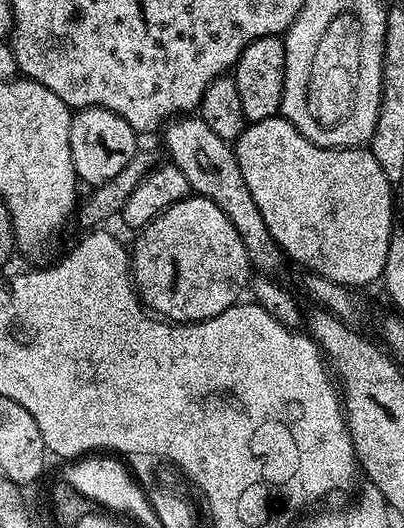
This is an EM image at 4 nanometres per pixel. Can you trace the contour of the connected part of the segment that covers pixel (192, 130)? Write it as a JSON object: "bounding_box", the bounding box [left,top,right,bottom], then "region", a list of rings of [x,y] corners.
{"bounding_box":[163,115,283,275],"region":[[[182,115],[166,124],[163,129],[165,133],[165,149],[169,152],[168,160],[183,176],[187,178],[190,190],[198,197],[211,199],[227,219],[239,231],[239,239],[243,239],[243,247],[249,256],[249,264],[254,270],[265,275],[273,275],[273,272],[281,265],[283,252],[276,240],[272,238],[267,229],[267,223],[263,221],[259,207],[251,197],[251,191],[247,189],[247,182],[236,161],[234,146],[228,141],[219,139],[207,123],[203,123],[200,115]]]}

